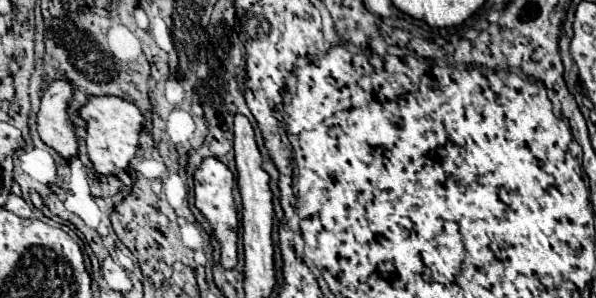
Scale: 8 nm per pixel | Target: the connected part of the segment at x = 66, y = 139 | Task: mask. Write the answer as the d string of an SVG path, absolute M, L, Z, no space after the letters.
M70 79L52 81L44 95L38 111L38 133L40 139L56 149L64 159L72 159L78 153L78 139L74 125L68 121L66 107L72 99Z

